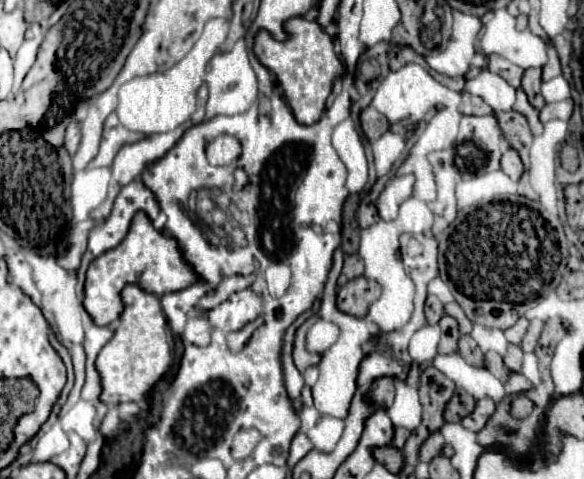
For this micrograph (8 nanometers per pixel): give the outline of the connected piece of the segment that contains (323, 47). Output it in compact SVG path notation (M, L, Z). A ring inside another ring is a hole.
M294 17L286 23L286 31L290 33L288 41L276 41L268 31L260 31L256 35L254 53L258 55L260 63L278 77L296 121L312 125L322 117L334 81L346 73L346 67L340 55L334 51L334 37L324 33L316 21Z

